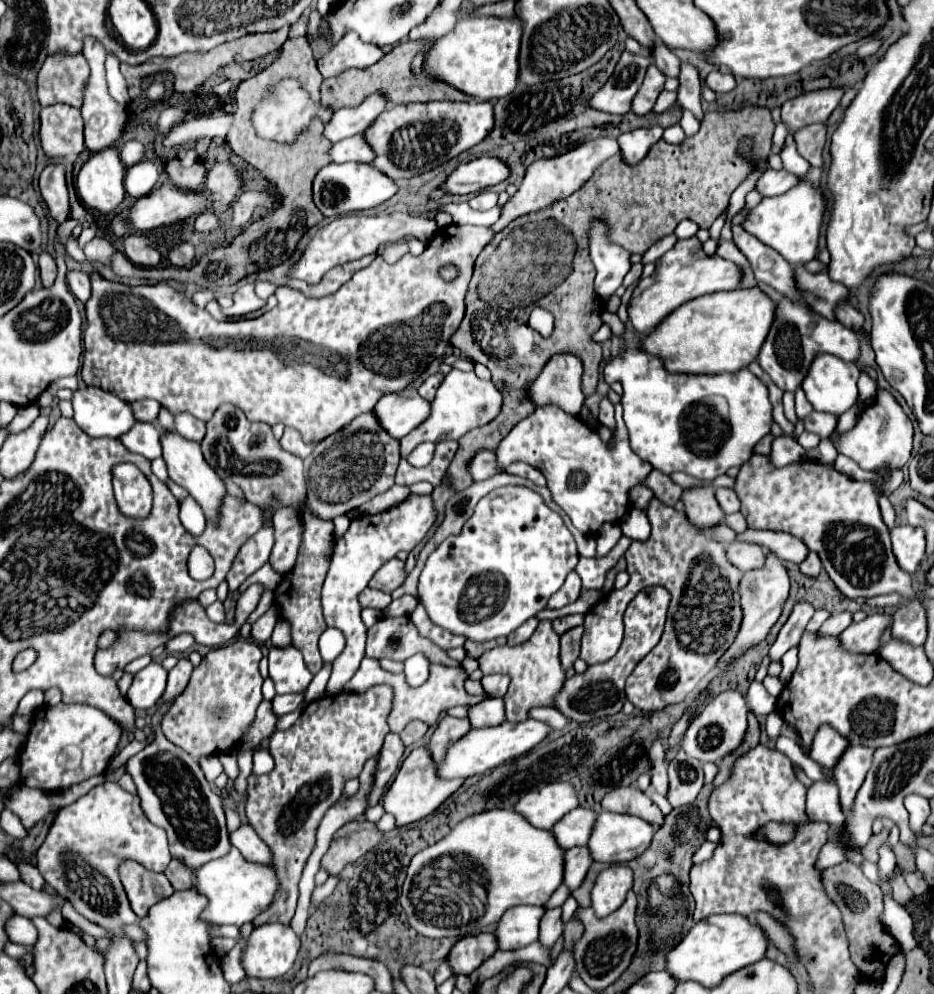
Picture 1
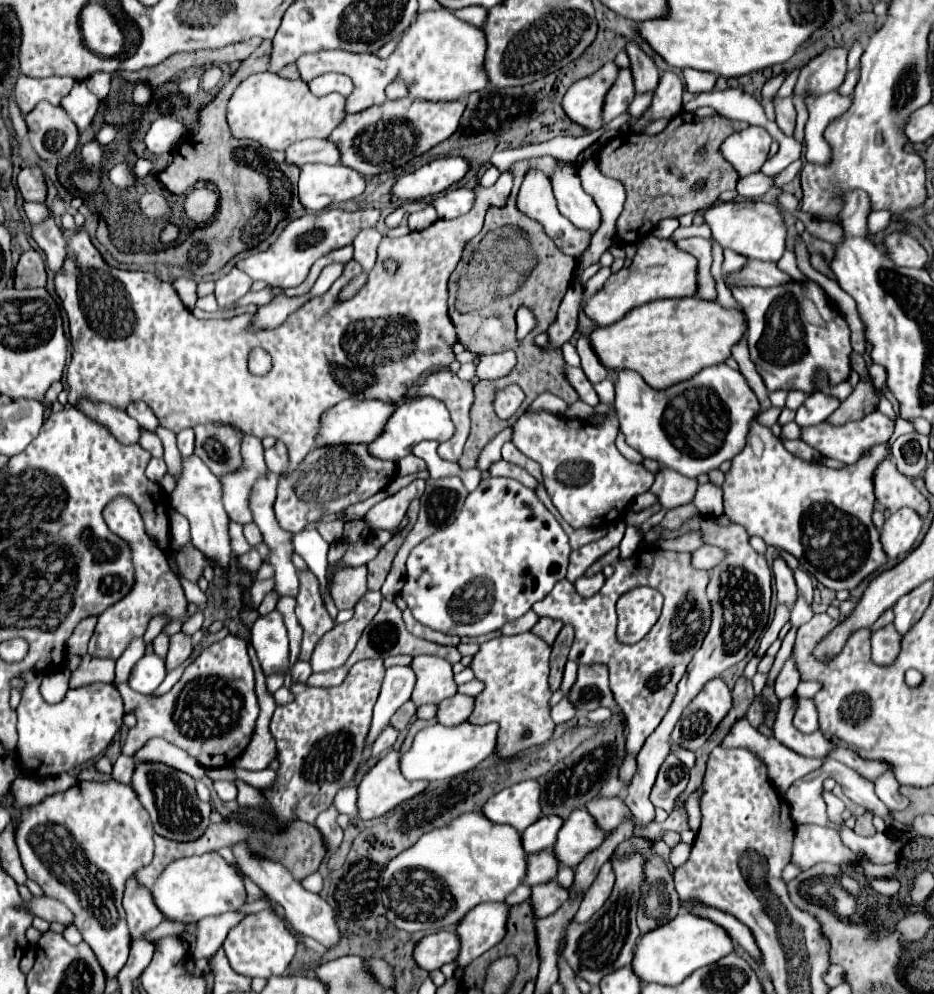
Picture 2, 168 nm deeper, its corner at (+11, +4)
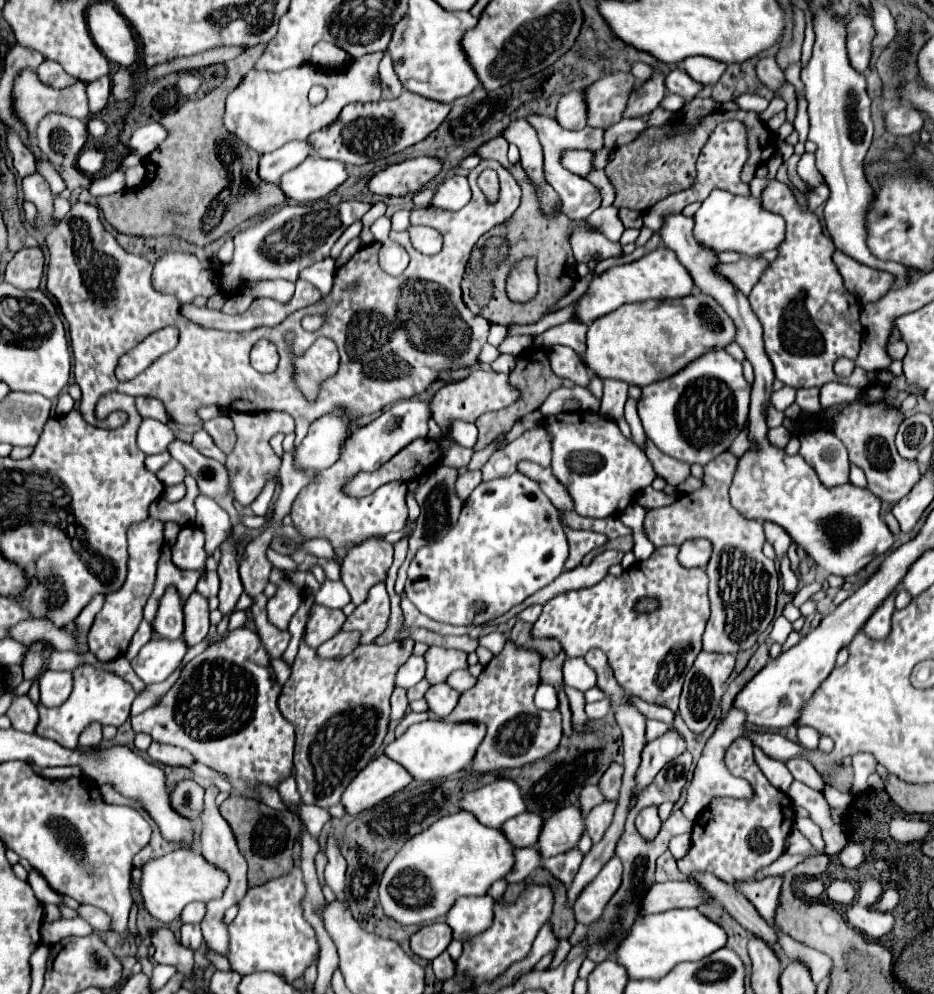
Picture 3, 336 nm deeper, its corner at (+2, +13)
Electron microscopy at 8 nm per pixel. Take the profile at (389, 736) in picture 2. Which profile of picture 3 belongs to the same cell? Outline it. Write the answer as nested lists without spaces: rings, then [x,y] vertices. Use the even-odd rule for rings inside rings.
[[[395,688],[391,696],[391,722],[399,722],[407,712],[407,690]]]

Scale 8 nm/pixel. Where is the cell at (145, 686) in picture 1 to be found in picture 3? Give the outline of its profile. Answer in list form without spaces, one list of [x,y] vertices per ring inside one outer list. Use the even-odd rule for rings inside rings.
[[[153,638],[139,650],[139,654],[131,660],[131,664],[135,674],[145,684],[163,682],[181,666],[185,652],[187,644],[183,638],[177,640]]]

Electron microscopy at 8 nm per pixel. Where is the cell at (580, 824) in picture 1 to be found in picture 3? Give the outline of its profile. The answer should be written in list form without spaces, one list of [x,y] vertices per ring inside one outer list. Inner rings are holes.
[[[523,812],[521,816],[515,816],[513,820],[507,820],[505,824],[501,824],[501,832],[505,832],[505,838],[515,848],[523,848],[523,846],[537,844],[541,826],[543,826],[541,816],[535,816],[531,812]]]

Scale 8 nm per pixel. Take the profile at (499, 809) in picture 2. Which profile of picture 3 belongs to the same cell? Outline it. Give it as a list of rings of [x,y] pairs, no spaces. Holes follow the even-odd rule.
[[[499,778],[461,798],[461,810],[471,812],[481,824],[499,828],[505,820],[525,812],[521,790],[515,782]]]

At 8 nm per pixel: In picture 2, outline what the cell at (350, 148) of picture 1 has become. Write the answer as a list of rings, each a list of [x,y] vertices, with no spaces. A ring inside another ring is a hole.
[[[308,139],[298,141],[286,149],[286,161],[294,165],[306,165],[306,163],[326,163],[336,165],[340,163],[340,149],[336,149],[336,143],[328,139]]]

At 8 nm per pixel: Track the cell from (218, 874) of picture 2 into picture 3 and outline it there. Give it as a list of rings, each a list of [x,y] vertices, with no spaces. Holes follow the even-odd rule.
[[[173,850],[141,866],[141,900],[143,908],[159,922],[169,924],[179,918],[181,910],[189,902],[209,902],[219,898],[227,886],[227,876],[219,868],[213,868],[199,850]]]

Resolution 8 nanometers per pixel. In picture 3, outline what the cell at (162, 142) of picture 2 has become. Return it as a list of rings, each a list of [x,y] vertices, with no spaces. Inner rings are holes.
[[[153,122],[153,124],[147,124],[147,126],[141,126],[137,128],[129,142],[127,142],[127,148],[129,148],[129,154],[135,154],[135,156],[147,156],[149,152],[155,150],[155,146],[159,146],[163,142],[163,138],[167,136],[165,128],[161,128],[161,124]]]

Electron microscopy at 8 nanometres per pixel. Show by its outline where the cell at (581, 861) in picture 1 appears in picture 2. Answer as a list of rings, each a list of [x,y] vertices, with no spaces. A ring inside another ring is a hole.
[[[540,851],[528,855],[528,877],[524,883],[528,885],[540,885],[556,879],[560,869],[560,861],[556,861],[556,855],[552,851]]]

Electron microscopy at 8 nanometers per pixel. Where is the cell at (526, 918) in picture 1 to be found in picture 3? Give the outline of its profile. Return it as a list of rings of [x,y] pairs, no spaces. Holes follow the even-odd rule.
[[[489,896],[461,898],[447,912],[445,922],[451,926],[453,938],[465,942],[491,926],[491,922],[493,922],[493,898],[489,898]]]

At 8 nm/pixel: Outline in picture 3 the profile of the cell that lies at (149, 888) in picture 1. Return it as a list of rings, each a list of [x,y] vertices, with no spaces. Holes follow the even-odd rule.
[[[161,928],[153,932],[153,946],[155,946],[155,962],[175,966],[177,972],[193,978],[193,950],[185,950],[171,934],[171,930]]]

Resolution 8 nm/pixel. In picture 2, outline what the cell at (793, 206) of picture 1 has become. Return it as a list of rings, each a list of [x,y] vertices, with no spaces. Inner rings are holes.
[[[730,201],[716,203],[706,213],[706,223],[712,227],[712,239],[724,249],[734,249],[740,255],[760,261],[778,261],[786,251],[786,223],[774,203],[764,201]]]

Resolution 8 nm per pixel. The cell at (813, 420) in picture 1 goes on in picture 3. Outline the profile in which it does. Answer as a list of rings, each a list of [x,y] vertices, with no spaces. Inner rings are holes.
[[[825,384],[821,388],[821,408],[829,408],[835,404],[845,404],[845,402],[853,402],[859,396],[859,390],[847,384]]]

